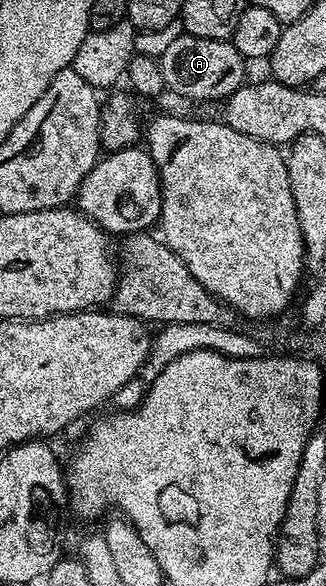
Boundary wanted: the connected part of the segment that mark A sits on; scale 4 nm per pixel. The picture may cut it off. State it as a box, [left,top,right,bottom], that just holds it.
[159,35,246,100]

